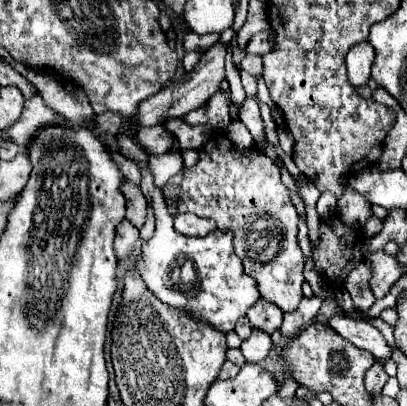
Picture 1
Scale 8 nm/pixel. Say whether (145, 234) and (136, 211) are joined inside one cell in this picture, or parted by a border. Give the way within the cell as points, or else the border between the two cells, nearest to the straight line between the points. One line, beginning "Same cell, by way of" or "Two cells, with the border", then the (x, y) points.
Two cells, with the border (138, 229), (140, 229), (141, 226), (146, 222), (149, 203)

